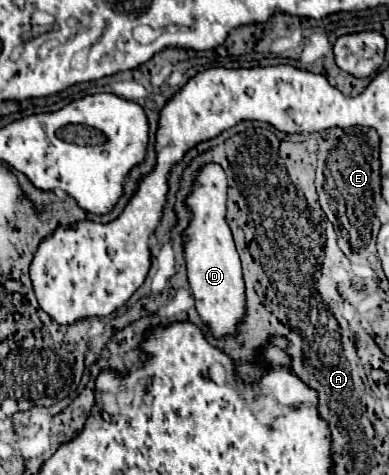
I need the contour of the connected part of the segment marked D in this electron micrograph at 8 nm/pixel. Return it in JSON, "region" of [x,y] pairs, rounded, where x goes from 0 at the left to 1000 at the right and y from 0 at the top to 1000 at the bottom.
{"region":[[[540,341],[509,358],[499,400],[473,421],[478,438],[488,442],[488,467],[468,488],[483,594],[494,623],[504,632],[509,661],[540,686],[555,712],[596,703],[607,695],[607,682],[632,661],[617,543],[581,467],[581,404],[586,404],[581,362],[571,358],[571,349]]]}

